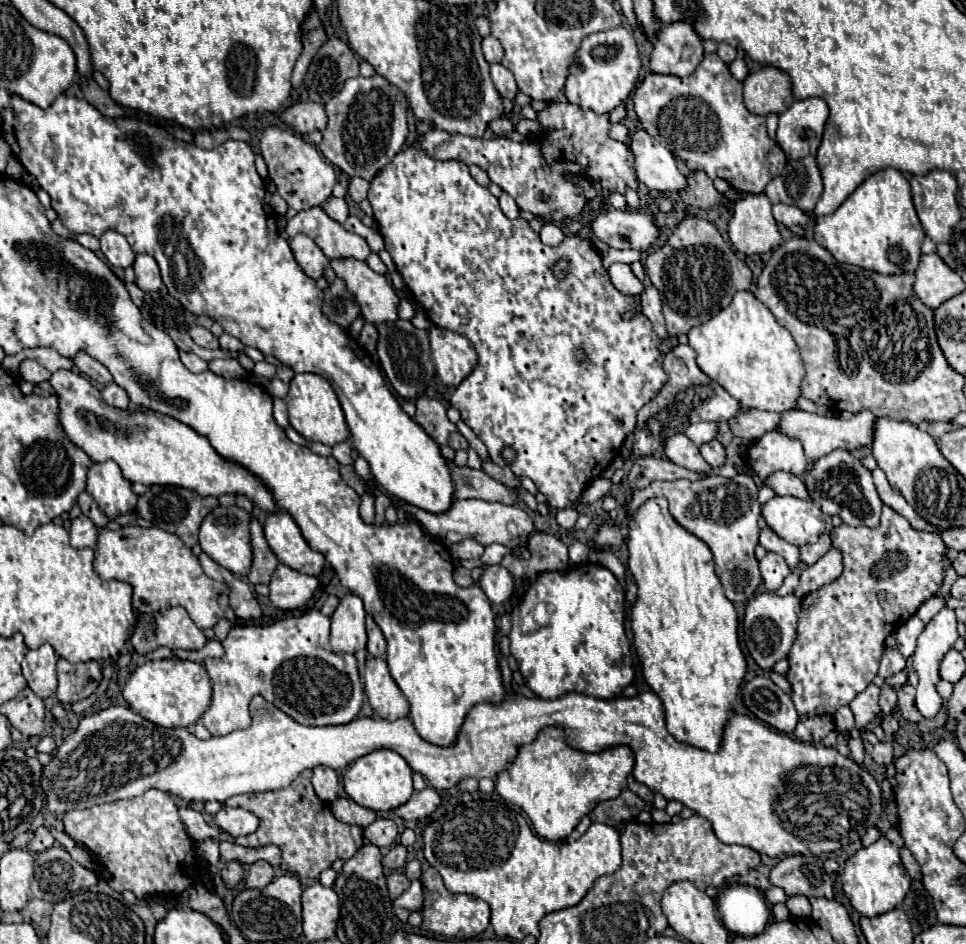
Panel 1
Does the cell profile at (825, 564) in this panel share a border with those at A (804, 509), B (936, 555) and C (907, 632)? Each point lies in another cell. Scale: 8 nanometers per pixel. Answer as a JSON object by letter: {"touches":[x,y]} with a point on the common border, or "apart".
{"A":"apart","B":{"touches":[835,578]},"C":"apart"}

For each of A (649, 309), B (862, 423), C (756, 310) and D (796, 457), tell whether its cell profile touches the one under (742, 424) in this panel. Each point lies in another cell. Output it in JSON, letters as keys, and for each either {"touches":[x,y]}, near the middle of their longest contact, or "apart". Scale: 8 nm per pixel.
{"A":"apart","B":{"touches":[778,421]},"C":{"touches":[760,409]},"D":{"touches":[763,434]}}

